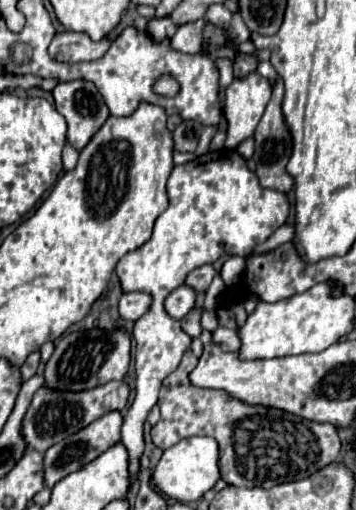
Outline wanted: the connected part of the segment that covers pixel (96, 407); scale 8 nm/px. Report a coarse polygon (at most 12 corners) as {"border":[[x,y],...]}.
{"border":[[127,381],[35,391],[21,435],[29,449],[81,431],[127,405]]}

